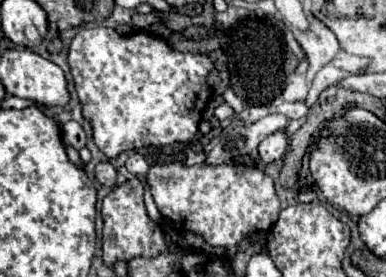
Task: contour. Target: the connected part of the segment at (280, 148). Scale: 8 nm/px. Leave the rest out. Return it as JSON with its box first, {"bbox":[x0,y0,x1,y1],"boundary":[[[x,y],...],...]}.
{"bbox":[258,130,288,160],"boundary":[[[276,130],[258,146],[262,160],[280,160],[288,148],[288,136],[284,130]]]}

